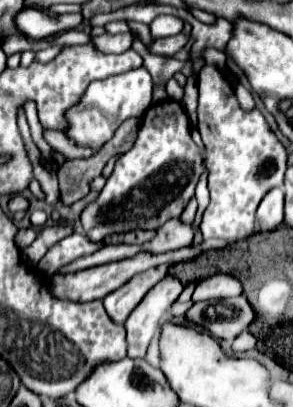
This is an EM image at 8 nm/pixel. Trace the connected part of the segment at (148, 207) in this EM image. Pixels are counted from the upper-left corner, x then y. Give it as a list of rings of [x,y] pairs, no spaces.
[[[166,99],[154,103],[144,119],[134,147],[124,153],[100,195],[82,211],[82,227],[90,241],[102,243],[108,235],[134,229],[158,229],[172,217],[180,217],[194,195],[202,173],[202,151],[190,137],[184,107]]]

